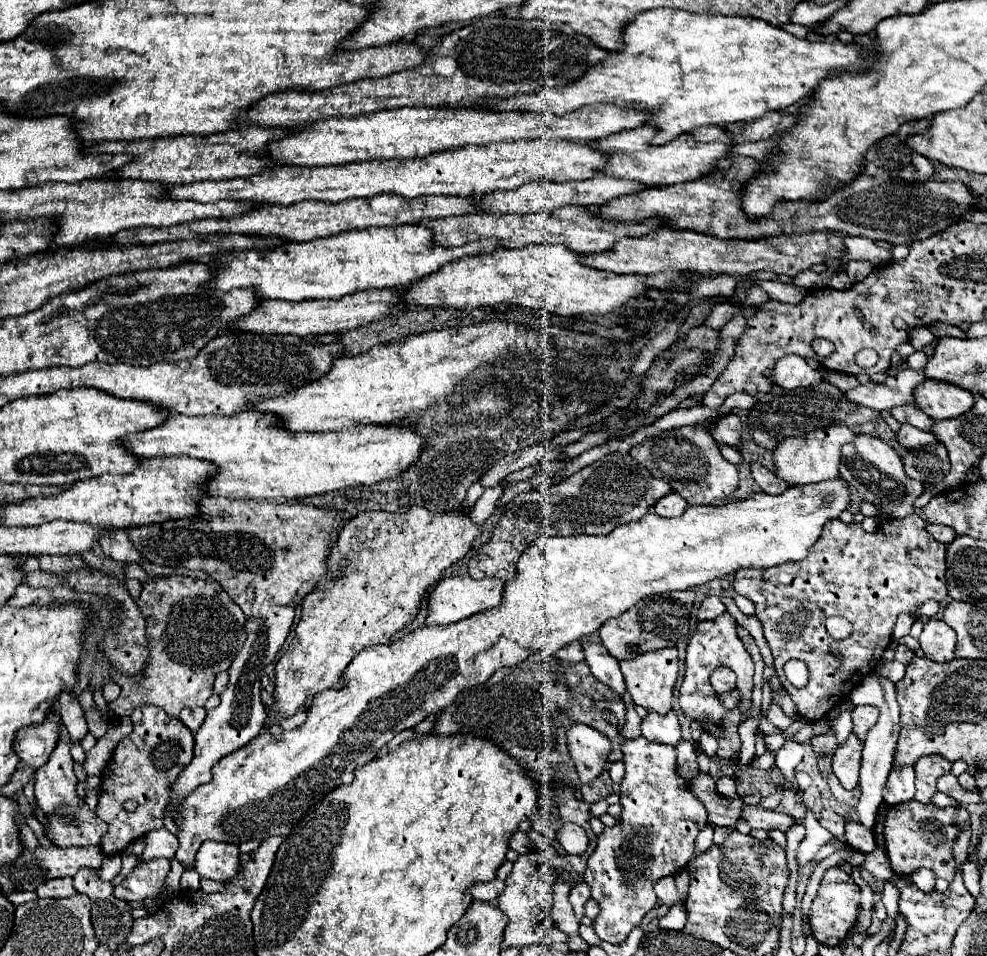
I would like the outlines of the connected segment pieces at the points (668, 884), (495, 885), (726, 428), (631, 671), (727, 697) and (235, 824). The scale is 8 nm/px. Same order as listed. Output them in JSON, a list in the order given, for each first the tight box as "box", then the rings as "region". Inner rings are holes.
[{"box":[655,875,677,905],"region":[[[673,875],[661,877],[661,879],[655,883],[655,893],[657,893],[657,897],[659,897],[661,903],[665,903],[665,905],[675,905],[675,903],[677,903],[675,877],[673,877]]]},{"box":[471,877,505,903],"region":[[[495,877],[493,881],[477,883],[477,885],[471,889],[471,895],[473,895],[473,899],[487,901],[487,903],[495,903],[503,889],[505,889],[505,881],[501,881],[501,879],[497,879],[497,877]]]},{"box":[709,415,743,445],"region":[[[727,415],[727,417],[721,417],[711,429],[709,433],[713,435],[713,439],[717,443],[725,443],[725,445],[741,445],[741,439],[743,439],[743,431],[741,431],[741,419],[737,415]]]},{"box":[621,649,677,715],"region":[[[657,649],[657,651],[649,651],[645,655],[637,655],[633,659],[625,659],[621,661],[621,671],[625,675],[625,683],[627,683],[627,691],[631,693],[631,699],[635,701],[635,705],[645,707],[647,711],[665,715],[671,711],[671,703],[673,703],[673,687],[677,681],[677,649]]]},{"box":[717,689,741,709],"region":[[[737,689],[730,692],[717,694],[717,696],[719,697],[721,703],[727,707],[727,709],[735,709],[735,707],[739,705],[739,701],[741,701],[741,694],[737,691]]]},{"box":[175,479,851,868],"region":[[[833,479],[817,485],[789,487],[781,495],[755,493],[743,501],[731,501],[719,507],[687,507],[685,513],[675,519],[665,519],[649,511],[643,519],[615,527],[609,535],[539,537],[521,555],[517,577],[515,581],[505,583],[499,607],[443,627],[425,625],[387,645],[363,649],[347,665],[341,689],[325,689],[313,697],[313,703],[307,709],[307,721],[301,727],[283,731],[281,737],[261,733],[257,739],[251,739],[241,747],[241,751],[221,759],[213,767],[213,779],[197,787],[183,803],[185,813],[183,819],[177,821],[181,833],[177,835],[179,849],[175,857],[188,868],[193,865],[199,847],[207,839],[237,845],[243,843],[245,837],[257,835],[255,831],[265,831],[265,837],[287,835],[311,805],[335,787],[353,781],[357,763],[365,765],[375,759],[397,733],[415,727],[427,715],[449,707],[461,691],[485,683],[497,669],[513,667],[535,651],[555,655],[567,643],[599,631],[607,619],[625,613],[643,597],[703,585],[739,569],[773,567],[785,561],[799,561],[817,541],[823,525],[845,511],[849,499],[851,495],[845,483],[841,479]],[[347,745],[361,745],[361,749],[355,751]]]}]

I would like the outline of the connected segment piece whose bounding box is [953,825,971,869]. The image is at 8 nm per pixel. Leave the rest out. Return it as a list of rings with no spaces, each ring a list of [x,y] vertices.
[[[971,825],[965,827],[965,831],[961,831],[957,843],[953,845],[953,853],[955,853],[955,859],[957,859],[957,869],[963,865],[963,861],[967,859],[967,845],[969,845],[969,839],[971,839]]]

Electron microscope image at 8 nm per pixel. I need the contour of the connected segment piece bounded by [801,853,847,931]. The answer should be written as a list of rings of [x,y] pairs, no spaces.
[[[833,853],[831,857],[823,859],[823,861],[819,862],[815,866],[814,868],[815,870],[812,872],[809,878],[806,893],[801,902],[803,930],[808,931],[810,929],[809,924],[810,908],[818,892],[824,873],[826,872],[828,867],[835,867],[835,865],[837,865],[837,863],[841,863],[841,861],[845,859],[845,857],[847,857],[847,853]]]

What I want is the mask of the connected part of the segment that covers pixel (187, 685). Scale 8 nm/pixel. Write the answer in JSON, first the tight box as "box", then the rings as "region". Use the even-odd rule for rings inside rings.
{"box":[109,575,245,717],"region":[[[167,575],[155,577],[145,581],[143,591],[137,599],[145,619],[147,619],[147,639],[149,639],[149,663],[145,669],[145,677],[131,679],[119,671],[113,671],[113,681],[121,685],[121,695],[109,703],[109,709],[115,717],[129,717],[135,707],[139,705],[157,705],[165,709],[167,715],[179,717],[181,709],[185,707],[203,707],[207,699],[213,695],[213,681],[215,675],[227,671],[245,643],[245,613],[237,607],[223,587],[213,579],[195,579],[185,575]]]}

